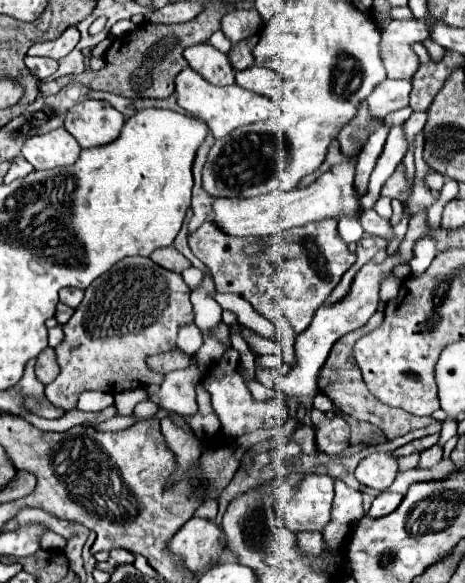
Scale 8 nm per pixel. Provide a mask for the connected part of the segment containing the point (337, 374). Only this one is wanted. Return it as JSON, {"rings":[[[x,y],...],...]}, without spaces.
{"rings":[[[378,310],[378,312],[368,320],[366,326],[362,326],[362,328],[358,328],[358,330],[346,334],[344,338],[340,338],[340,340],[332,346],[330,356],[328,356],[326,364],[322,366],[322,370],[320,370],[320,374],[318,374],[318,388],[320,388],[322,394],[326,394],[326,396],[332,400],[334,408],[340,410],[342,414],[352,416],[352,418],[362,420],[362,422],[370,422],[370,424],[378,426],[384,434],[390,434],[390,438],[396,438],[396,436],[408,434],[410,430],[430,426],[430,424],[434,424],[436,420],[434,420],[434,418],[428,418],[428,416],[426,416],[426,418],[412,416],[412,414],[408,414],[408,412],[404,412],[404,410],[400,410],[400,408],[386,406],[386,404],[382,404],[378,398],[374,398],[374,396],[370,394],[370,390],[366,388],[366,384],[364,384],[364,380],[362,380],[362,374],[360,374],[360,370],[358,370],[358,366],[356,366],[356,362],[354,362],[354,358],[352,358],[352,346],[354,346],[354,342],[356,342],[358,338],[362,338],[364,334],[376,330],[376,328],[382,324],[382,318],[384,318],[384,312]]]}

